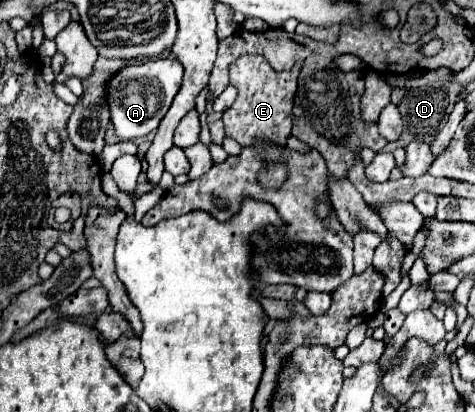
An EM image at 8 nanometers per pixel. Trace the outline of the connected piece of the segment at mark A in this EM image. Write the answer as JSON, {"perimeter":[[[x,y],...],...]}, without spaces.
{"perimeter":[[[156,59],[140,65],[126,63],[116,75],[112,75],[112,79],[106,83],[106,103],[114,131],[122,141],[144,137],[160,125],[174,95],[178,93],[182,73],[182,65],[176,59]]]}

